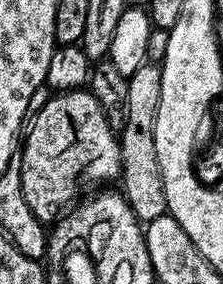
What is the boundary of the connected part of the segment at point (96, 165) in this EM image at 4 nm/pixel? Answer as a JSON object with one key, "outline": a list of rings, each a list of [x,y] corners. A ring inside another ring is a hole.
{"outline":[[[87,88],[49,96],[48,102],[35,110],[18,156],[22,159],[22,195],[41,223],[55,222],[77,200],[76,192],[83,185],[91,181],[115,182],[120,176],[117,134]]]}

